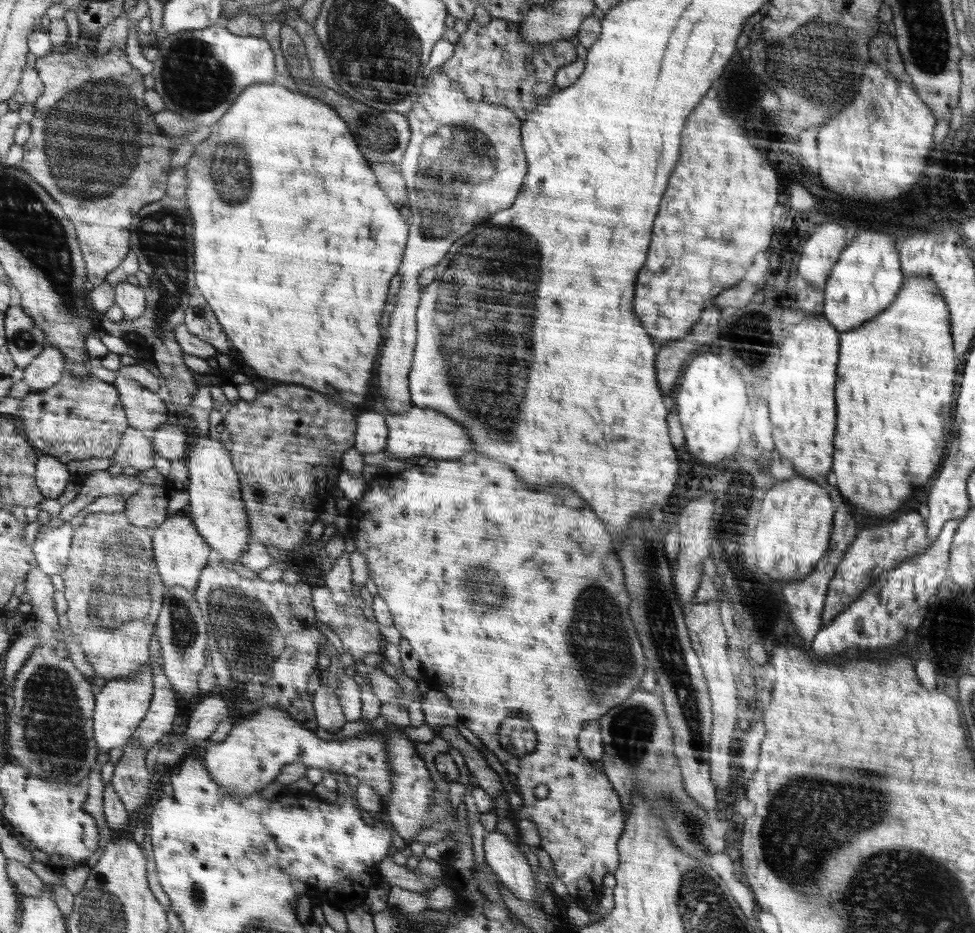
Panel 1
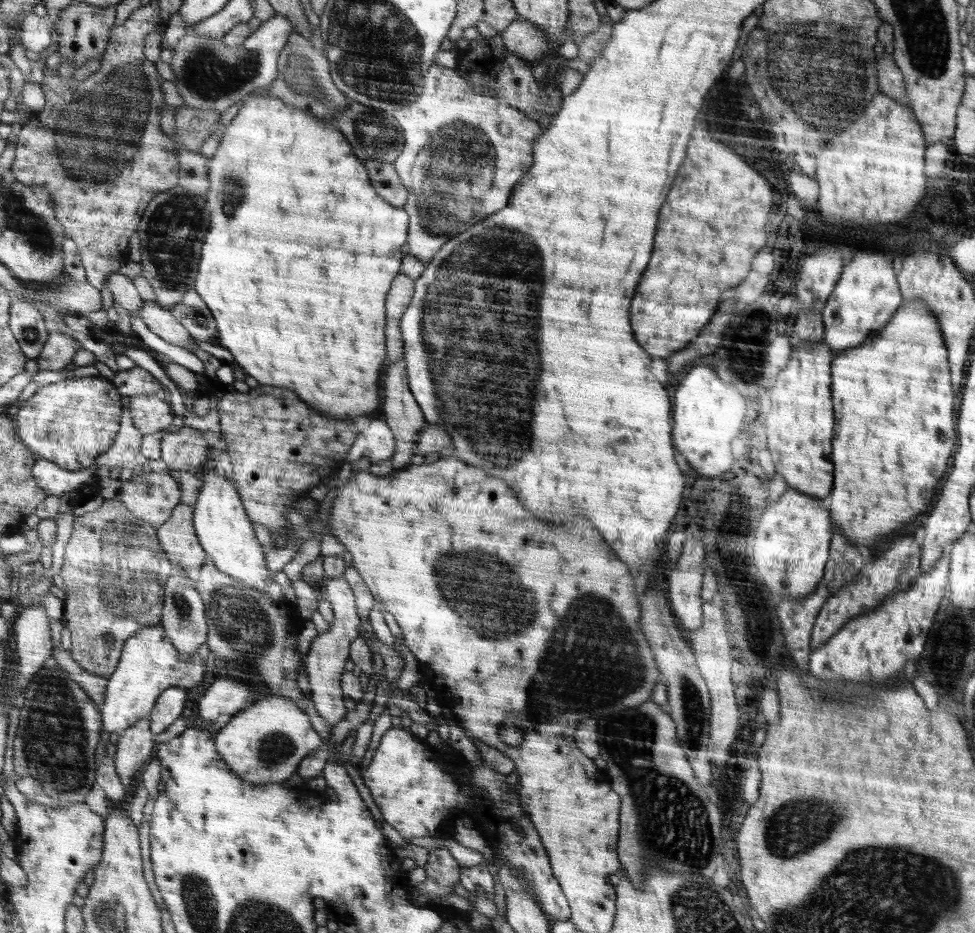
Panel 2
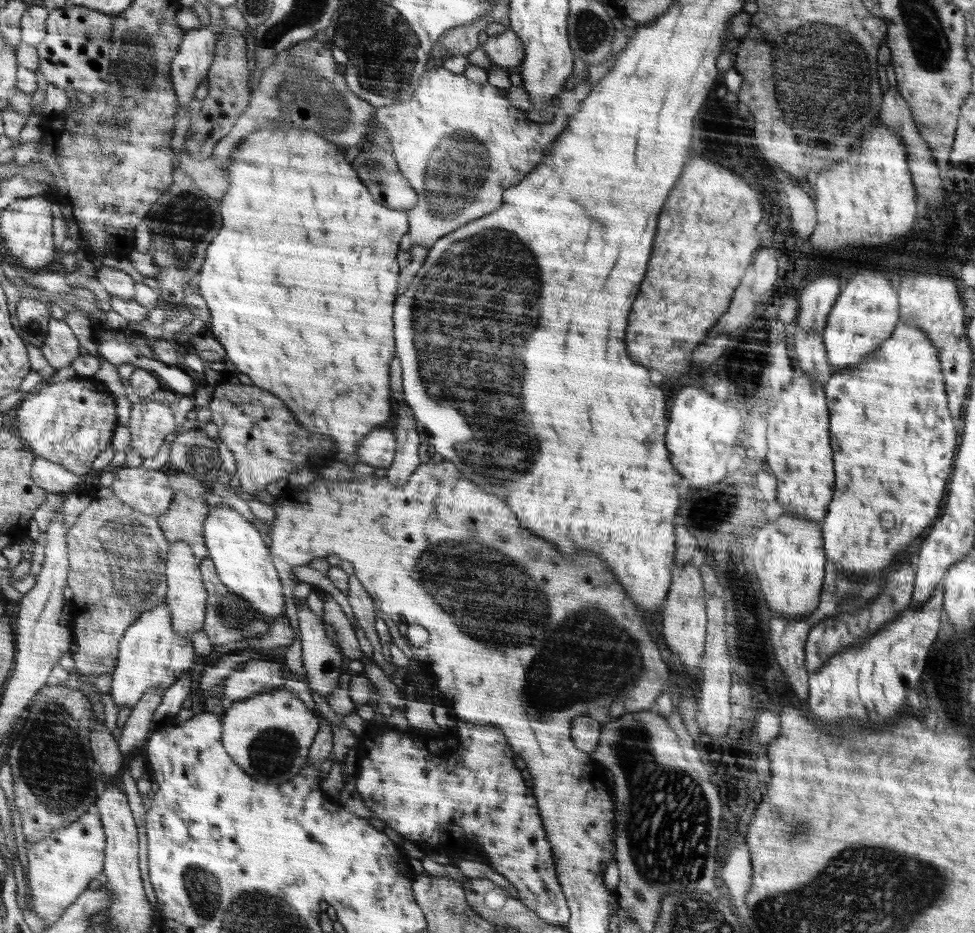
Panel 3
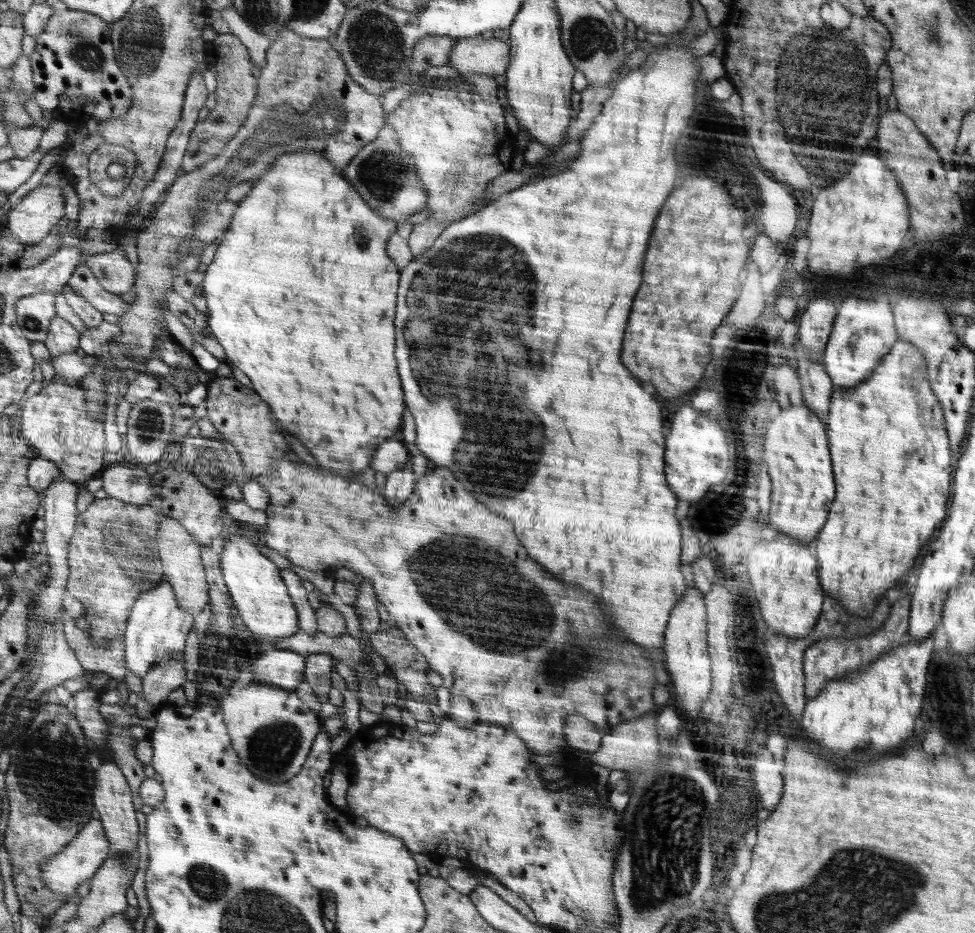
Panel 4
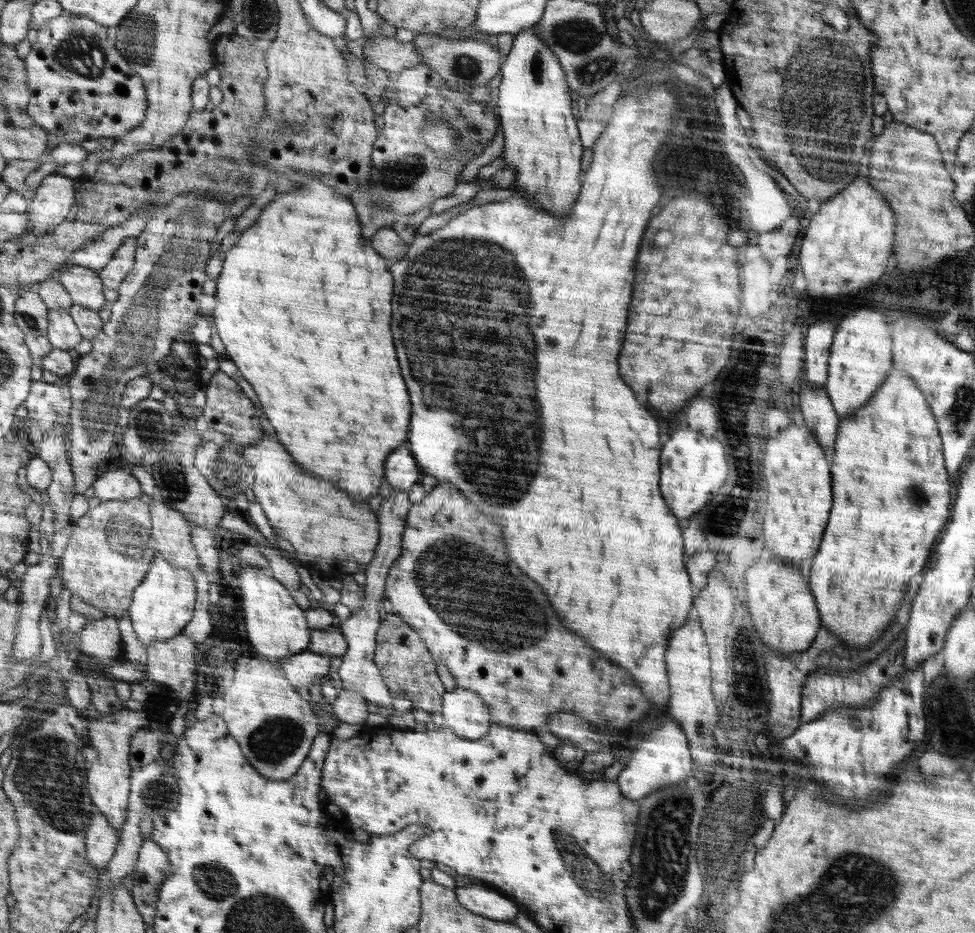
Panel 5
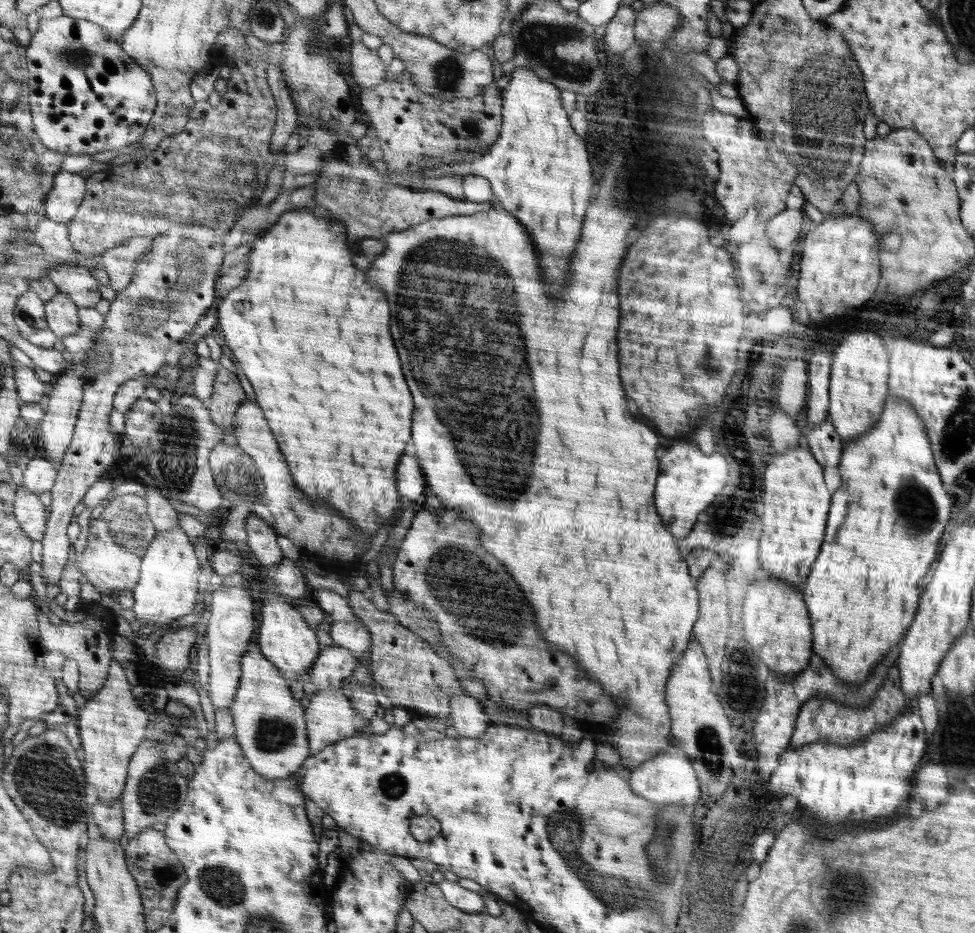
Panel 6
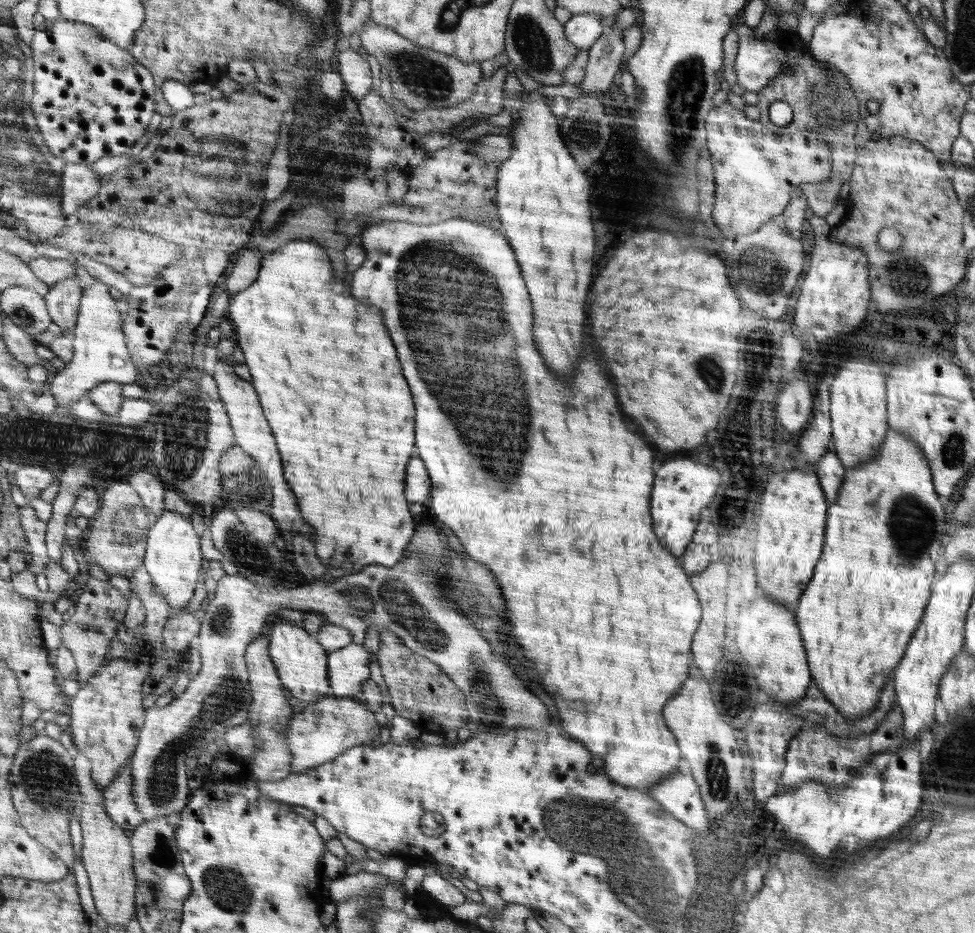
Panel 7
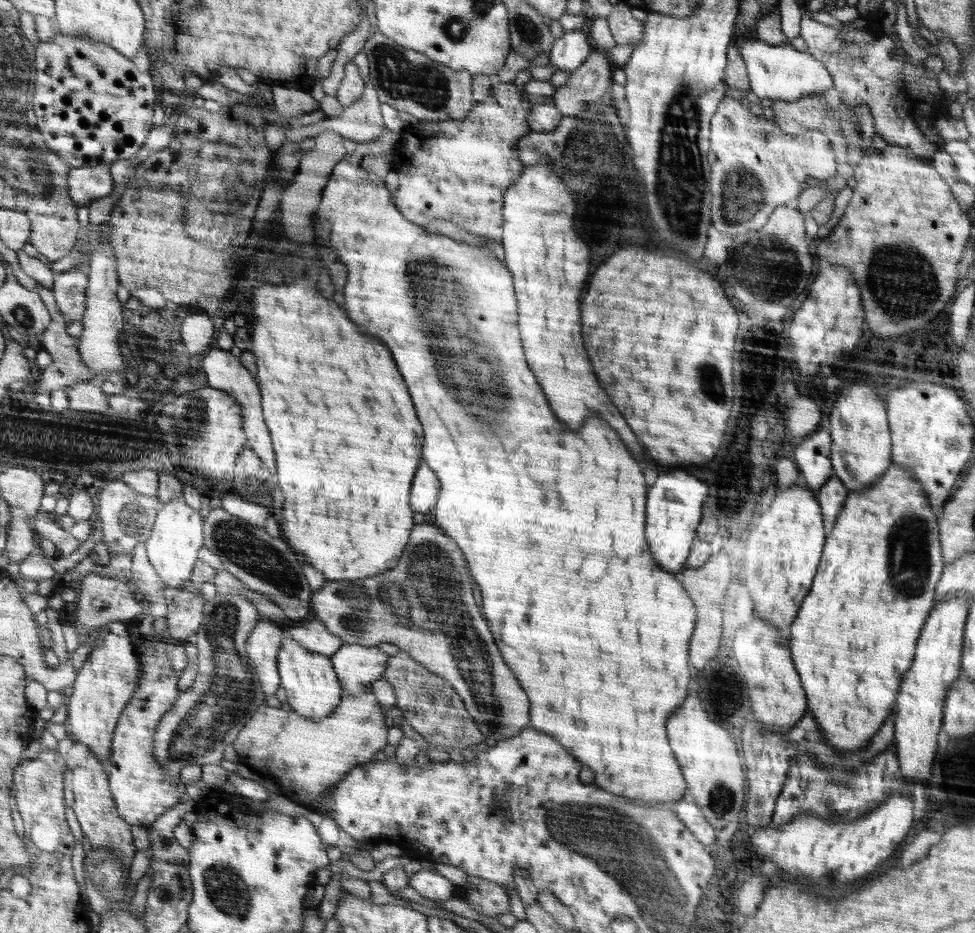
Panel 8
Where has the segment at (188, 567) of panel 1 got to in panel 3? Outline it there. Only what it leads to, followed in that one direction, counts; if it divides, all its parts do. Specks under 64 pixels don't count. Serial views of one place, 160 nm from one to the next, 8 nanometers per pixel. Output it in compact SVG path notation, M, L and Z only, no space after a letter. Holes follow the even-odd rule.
M175 490L173 492L170 508L157 516L164 536L171 544L173 542L187 542L197 561L204 560L206 556L205 518L211 509L200 495L190 498L186 493Z

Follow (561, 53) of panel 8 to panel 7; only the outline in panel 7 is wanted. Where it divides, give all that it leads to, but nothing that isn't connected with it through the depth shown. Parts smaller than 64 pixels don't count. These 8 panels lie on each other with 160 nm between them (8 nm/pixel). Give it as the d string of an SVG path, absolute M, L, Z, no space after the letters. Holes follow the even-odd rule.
M597 12L576 14L564 24L565 37L579 52L589 50L594 41L606 30L600 23L600 17L602 19L604 16Z

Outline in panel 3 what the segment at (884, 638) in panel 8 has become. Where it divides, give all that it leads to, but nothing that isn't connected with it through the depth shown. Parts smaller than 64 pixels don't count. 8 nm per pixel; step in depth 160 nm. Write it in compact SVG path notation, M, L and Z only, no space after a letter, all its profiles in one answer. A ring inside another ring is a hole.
M899 320L894 332L888 340L885 340L874 352L867 354L868 358L860 362L860 366L854 365L846 370L833 373L825 384L824 390L828 390L828 406L832 406L832 452L834 452L834 470L836 470L836 486L834 486L834 498L828 506L824 524L822 524L822 538L824 538L824 554L827 562L835 562L853 580L860 580L862 576L881 574L892 566L892 562L910 546L912 540L916 540L924 530L934 525L935 520L942 512L942 498L944 490L947 490L947 483L953 471L958 434L954 427L954 418L950 414L945 382L941 373L938 351L933 347L931 340L924 334L924 331ZM882 514L892 514L894 524L890 528L882 526Z

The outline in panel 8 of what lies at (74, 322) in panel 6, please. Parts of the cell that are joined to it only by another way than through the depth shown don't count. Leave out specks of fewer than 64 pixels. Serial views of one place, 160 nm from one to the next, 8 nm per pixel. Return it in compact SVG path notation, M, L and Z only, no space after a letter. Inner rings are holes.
M58 267L51 291L63 318L81 321L87 310L87 286L90 279L80 269Z

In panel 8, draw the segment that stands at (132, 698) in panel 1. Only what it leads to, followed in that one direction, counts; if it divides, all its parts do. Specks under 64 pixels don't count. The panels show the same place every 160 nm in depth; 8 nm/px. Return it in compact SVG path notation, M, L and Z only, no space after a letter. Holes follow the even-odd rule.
M174 497L170 502L162 504L163 508L159 510L159 517L156 518L156 524L152 529L152 536L145 542L147 557L150 564L155 568L158 576L170 588L182 588L184 582L191 580L191 574L194 572L195 562L198 561L198 550L202 548L202 516L200 512L190 508L184 497Z

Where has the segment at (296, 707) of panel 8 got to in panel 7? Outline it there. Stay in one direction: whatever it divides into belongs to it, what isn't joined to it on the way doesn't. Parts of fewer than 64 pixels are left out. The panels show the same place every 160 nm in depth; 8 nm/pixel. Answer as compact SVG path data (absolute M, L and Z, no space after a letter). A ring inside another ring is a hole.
M274 618L270 621L271 648L270 655L278 668L279 678L288 687L292 698L300 700L300 704L316 703L316 700L330 696L329 670L326 670L326 649L316 638L312 638L306 629L290 624L284 618Z

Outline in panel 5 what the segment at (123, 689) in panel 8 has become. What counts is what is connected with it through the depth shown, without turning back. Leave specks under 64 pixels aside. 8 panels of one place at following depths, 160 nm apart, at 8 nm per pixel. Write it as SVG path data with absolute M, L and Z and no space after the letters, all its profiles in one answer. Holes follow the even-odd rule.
M105 616L100 620L89 620L79 632L77 649L85 655L95 656L103 666L119 661L121 636L117 620ZM125 705L125 707L114 714L114 716L101 716L98 720L93 720L89 724L88 728L88 738L90 739L90 747L94 748L98 752L98 758L92 762L92 768L88 774L88 787L91 789L92 802L99 806L98 813L106 816L107 821L113 826L117 833L122 830L122 825L124 821L127 820L127 808L130 806L130 794L131 794L131 777L128 772L130 772L130 752L131 752L131 742L130 738L136 733L136 730L140 726L146 724L146 713L147 709L142 709L141 712L132 712L132 707L130 705Z

